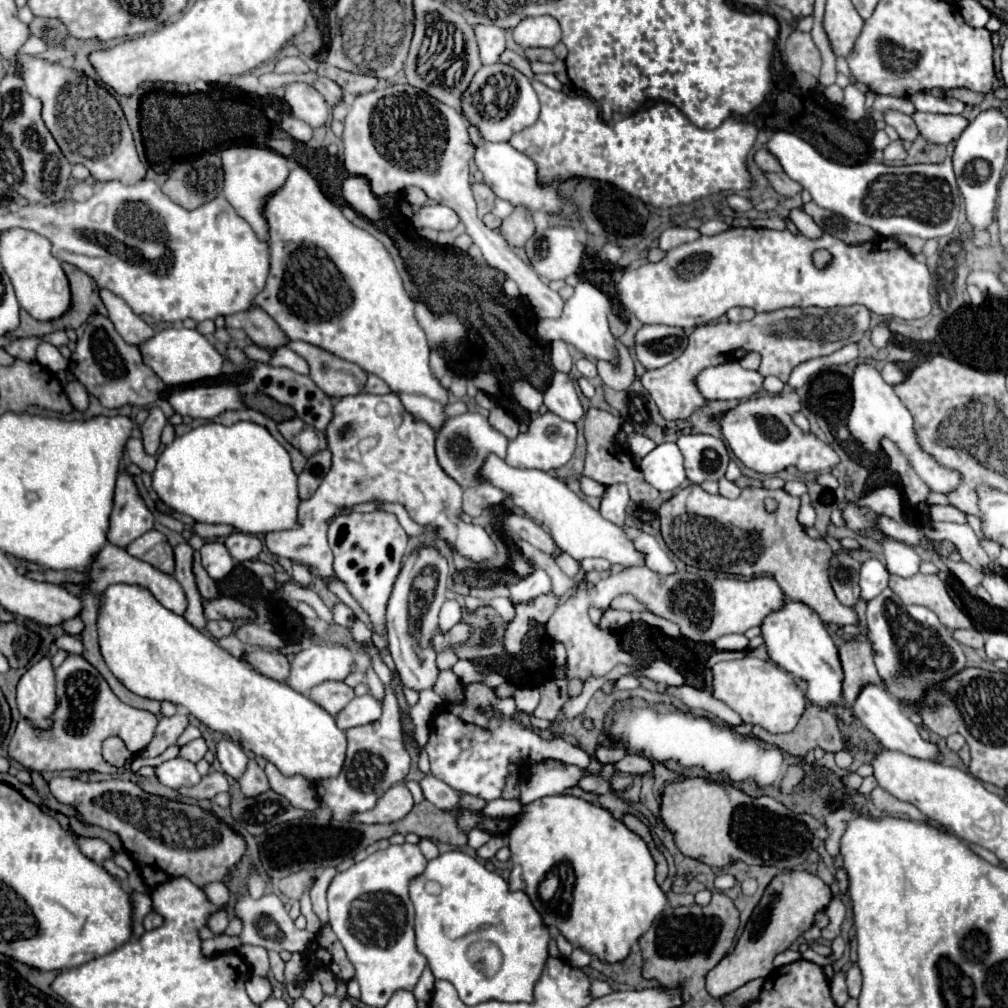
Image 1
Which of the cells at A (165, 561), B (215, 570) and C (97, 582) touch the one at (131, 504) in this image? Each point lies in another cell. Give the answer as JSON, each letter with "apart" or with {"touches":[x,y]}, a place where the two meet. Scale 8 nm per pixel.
{"A":{"touches":[139,536]},"B":"apart","C":{"touches":[116,545]}}

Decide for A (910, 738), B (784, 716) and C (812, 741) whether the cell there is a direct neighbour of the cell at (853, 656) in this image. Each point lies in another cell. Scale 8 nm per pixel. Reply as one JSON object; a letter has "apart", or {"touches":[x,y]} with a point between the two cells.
{"A":{"touches":[860,687]},"B":"apart","C":"apart"}

